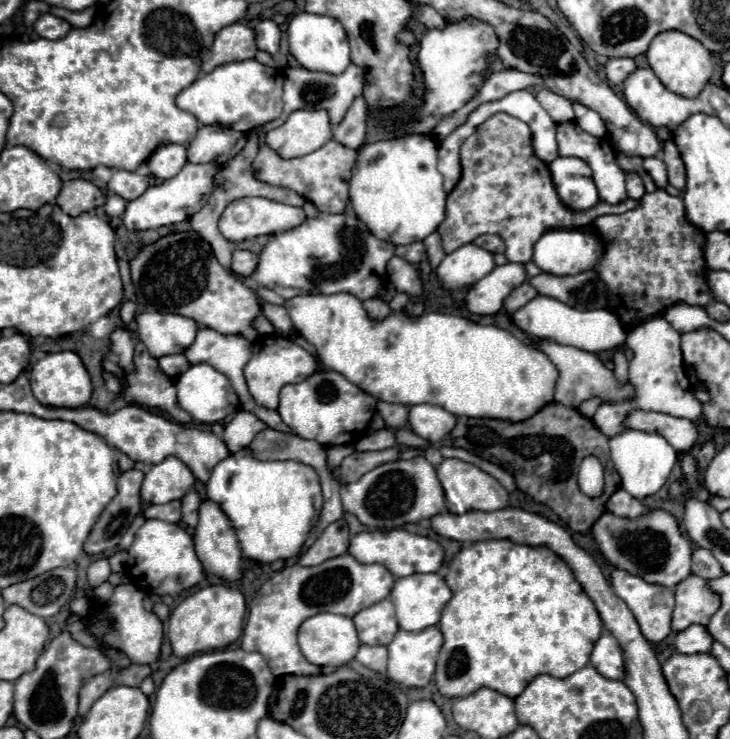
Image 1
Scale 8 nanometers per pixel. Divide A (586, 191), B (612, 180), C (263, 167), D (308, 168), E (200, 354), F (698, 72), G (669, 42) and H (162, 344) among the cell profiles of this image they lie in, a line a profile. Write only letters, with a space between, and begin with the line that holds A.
A
B
C D
E
F G
H

